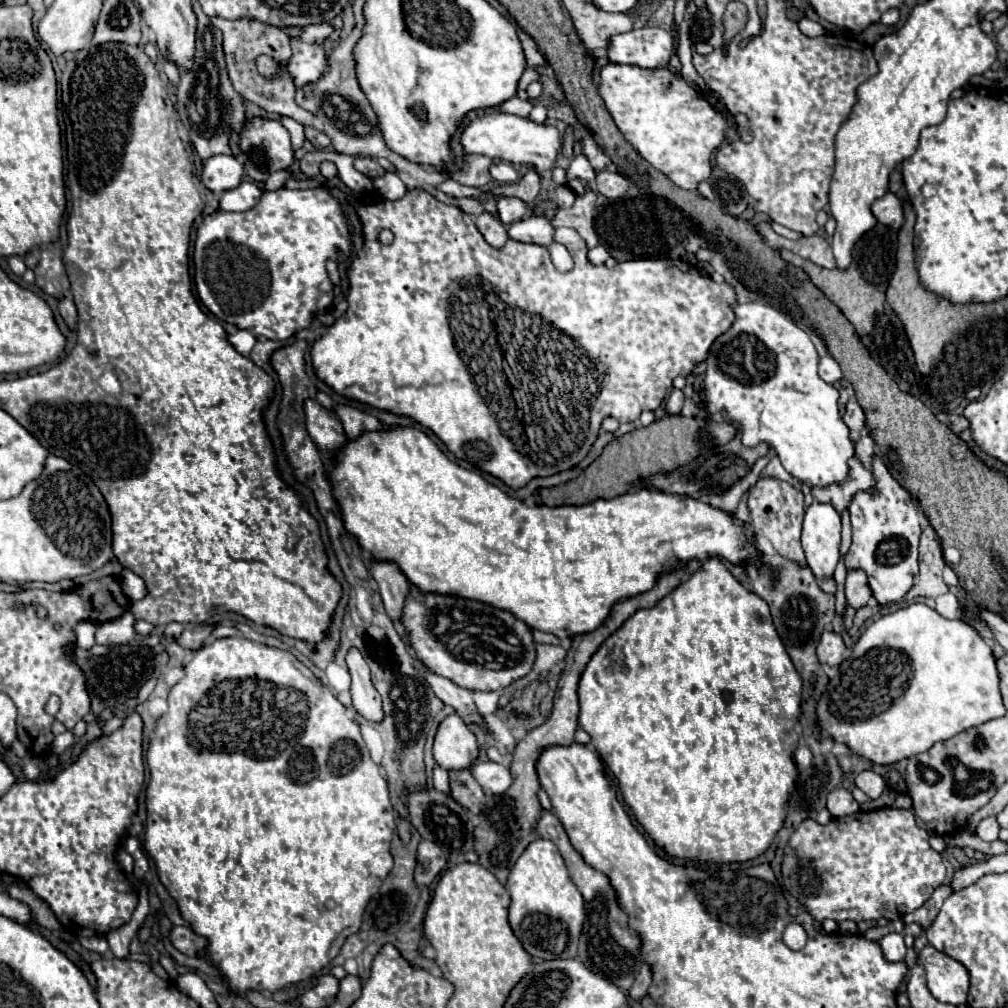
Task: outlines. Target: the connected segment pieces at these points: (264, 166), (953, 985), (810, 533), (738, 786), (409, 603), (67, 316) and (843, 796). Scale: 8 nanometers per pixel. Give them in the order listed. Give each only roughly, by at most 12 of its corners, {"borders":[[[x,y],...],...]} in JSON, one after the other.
{"borders":[[[252,118],[240,150],[246,174],[264,182],[294,164],[290,134]],[[930,944],[920,950],[928,990],[954,1006],[966,1002],[966,968]],[[812,502],[802,548],[814,576],[840,560],[840,514]],[[718,558],[592,656],[580,726],[668,856],[786,818],[802,680]],[[410,586],[400,624],[430,672],[506,688],[532,630],[478,600]],[[70,298],[58,304],[60,316],[70,330],[76,328],[76,308]],[[848,790],[828,794],[826,808],[834,818],[860,810]]]}

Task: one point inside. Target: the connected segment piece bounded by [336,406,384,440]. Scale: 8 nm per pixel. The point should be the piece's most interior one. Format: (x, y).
(354, 421)

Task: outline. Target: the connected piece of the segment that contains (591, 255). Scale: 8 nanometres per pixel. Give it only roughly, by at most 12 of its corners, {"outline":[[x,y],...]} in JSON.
{"outline":[[596,246],[588,252],[588,260],[598,266],[608,260],[608,250]]}

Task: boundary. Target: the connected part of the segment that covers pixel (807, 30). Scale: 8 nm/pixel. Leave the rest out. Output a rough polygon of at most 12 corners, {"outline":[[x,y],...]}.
{"outline":[[802,18],[800,30],[806,36],[822,36],[824,26],[816,20]]}

